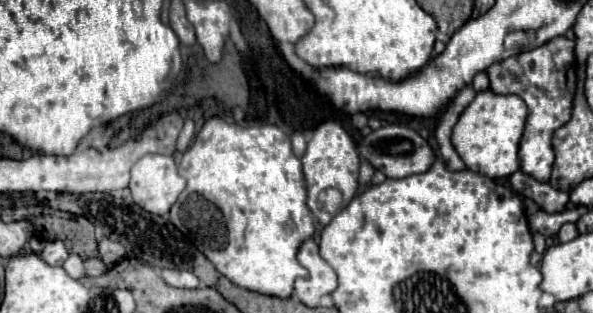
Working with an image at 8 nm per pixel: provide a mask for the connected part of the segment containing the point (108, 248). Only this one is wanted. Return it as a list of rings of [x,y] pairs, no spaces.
[[[102,239],[98,243],[98,251],[100,251],[100,259],[106,267],[116,265],[122,257],[124,257],[124,247],[120,243],[114,243],[110,239]]]

